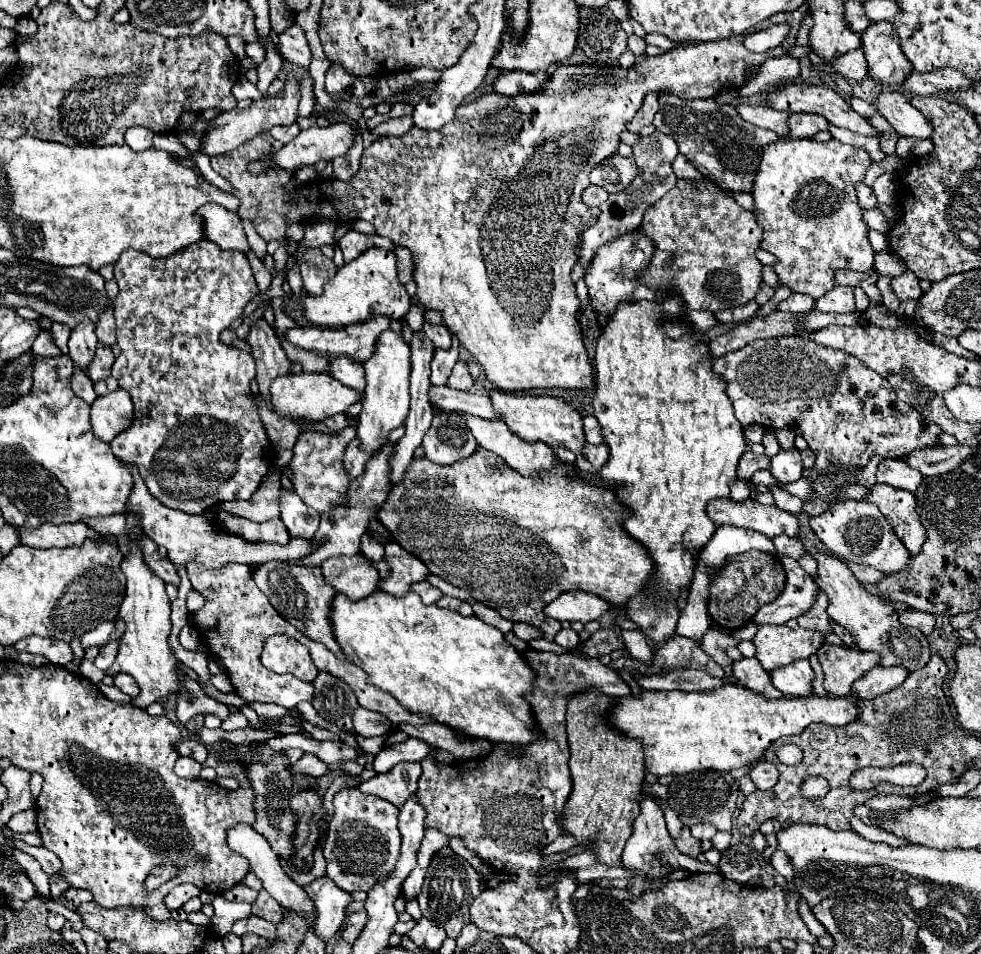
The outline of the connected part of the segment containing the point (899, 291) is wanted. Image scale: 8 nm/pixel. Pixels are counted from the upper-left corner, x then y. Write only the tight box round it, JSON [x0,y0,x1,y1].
[890,271,922,301]

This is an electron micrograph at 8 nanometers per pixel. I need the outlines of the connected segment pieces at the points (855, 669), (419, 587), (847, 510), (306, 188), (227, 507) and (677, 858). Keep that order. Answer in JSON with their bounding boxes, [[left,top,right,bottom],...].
[[816,645,876,697],[412,581,442,605],[810,499,910,575],[212,3,808,393],[210,467,280,521],[622,795,718,897]]

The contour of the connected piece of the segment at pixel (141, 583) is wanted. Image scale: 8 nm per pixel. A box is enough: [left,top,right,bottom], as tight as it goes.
[79,513,186,709]

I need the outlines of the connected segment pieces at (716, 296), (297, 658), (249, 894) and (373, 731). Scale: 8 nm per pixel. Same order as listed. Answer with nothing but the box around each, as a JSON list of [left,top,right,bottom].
[[638,177,762,311],[260,635,318,683],[220,883,256,903],[352,707,392,737]]

